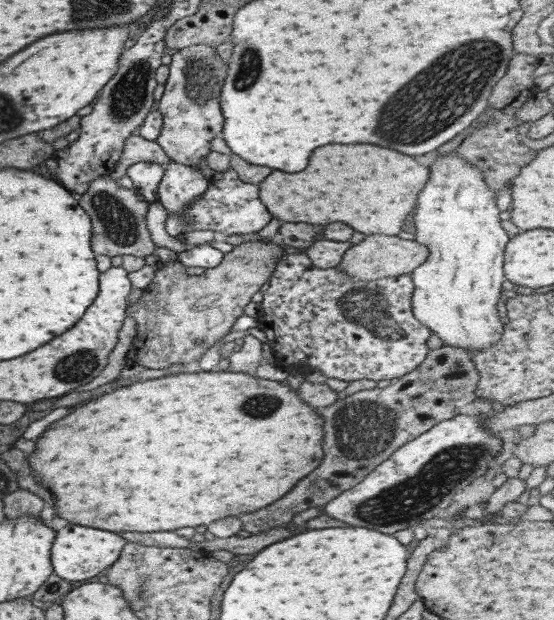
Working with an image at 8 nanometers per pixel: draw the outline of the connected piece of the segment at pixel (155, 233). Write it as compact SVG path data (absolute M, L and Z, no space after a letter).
M159 202L147 205L145 219L150 241L152 241L155 247L163 247L176 252L186 250L188 245L180 243L180 241L171 237L165 231L166 213L164 206Z

